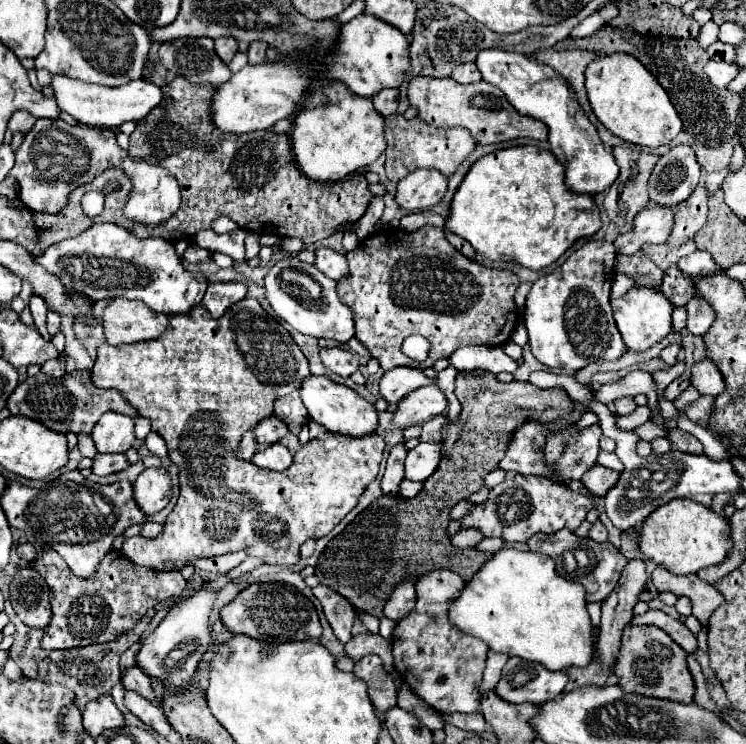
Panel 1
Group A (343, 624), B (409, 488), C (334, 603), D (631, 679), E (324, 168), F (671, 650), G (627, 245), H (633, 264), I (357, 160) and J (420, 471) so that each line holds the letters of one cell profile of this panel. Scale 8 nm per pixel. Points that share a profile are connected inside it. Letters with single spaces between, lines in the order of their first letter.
A C
B
D F
E I
G
H
J

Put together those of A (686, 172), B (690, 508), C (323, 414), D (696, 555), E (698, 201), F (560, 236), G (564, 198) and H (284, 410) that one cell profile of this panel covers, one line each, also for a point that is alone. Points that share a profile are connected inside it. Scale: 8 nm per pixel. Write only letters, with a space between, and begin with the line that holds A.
A
B D
C
E
F G
H

